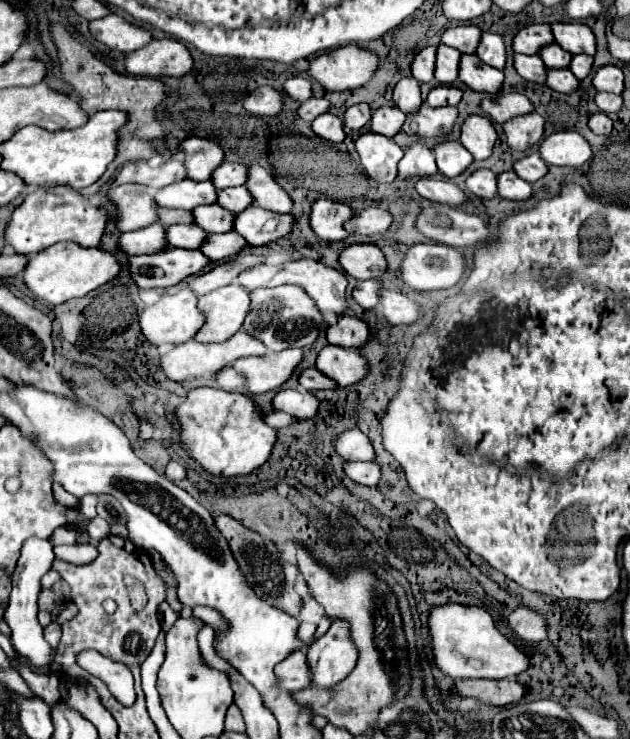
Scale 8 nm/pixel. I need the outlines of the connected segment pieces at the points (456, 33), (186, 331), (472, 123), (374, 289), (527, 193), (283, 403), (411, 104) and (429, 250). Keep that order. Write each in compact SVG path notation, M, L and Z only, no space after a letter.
M457 25L449 27L441 35L441 43L461 51L461 53L475 53L481 39L481 29L477 25Z
M181 289L175 295L163 295L155 305L145 307L139 319L143 337L153 343L185 343L203 325L203 313L197 309L197 295Z
M469 115L461 125L459 141L477 161L491 157L495 139L497 139L495 127L485 115Z
M379 279L361 281L353 289L353 299L357 301L357 305L361 305L365 311L369 311L379 303L379 289L381 289L381 281Z
M505 171L497 175L497 191L499 197L513 199L513 201L525 201L531 197L531 185L519 179L513 171Z
M283 389L273 397L273 409L285 411L297 419L313 419L319 411L319 399L305 389Z
M403 77L395 89L393 89L393 101L395 105L403 111L417 111L421 105L421 89L419 89L419 81L413 77Z
M411 245L401 261L401 279L409 289L435 291L453 287L465 269L465 257L447 245Z

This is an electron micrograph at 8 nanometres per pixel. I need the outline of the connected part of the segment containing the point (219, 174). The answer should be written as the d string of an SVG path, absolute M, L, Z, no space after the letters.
M225 161L211 173L211 183L215 183L217 189L243 185L245 179L247 179L247 167L241 163L227 163Z

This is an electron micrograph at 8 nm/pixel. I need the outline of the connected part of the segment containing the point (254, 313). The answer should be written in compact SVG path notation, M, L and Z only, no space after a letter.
M281 285L273 289L259 289L251 293L251 307L247 311L247 319L243 323L243 331L255 335L269 351L283 351L289 347L307 347L323 325L323 315L315 307L315 301L295 285Z

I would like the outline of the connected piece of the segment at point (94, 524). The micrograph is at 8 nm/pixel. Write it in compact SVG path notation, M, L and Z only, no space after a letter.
M95 517L95 519L91 521L87 533L89 533L89 537L93 537L93 539L103 539L103 537L109 535L109 523L107 523L105 519L101 519L101 517Z

